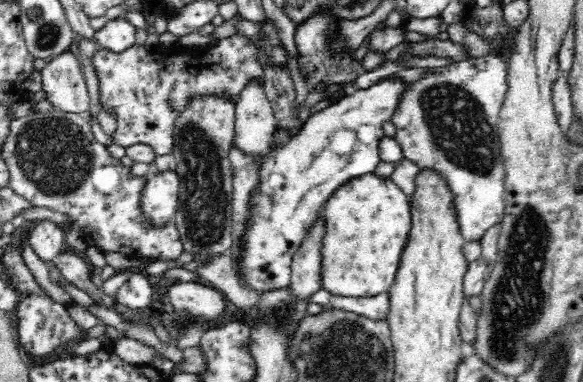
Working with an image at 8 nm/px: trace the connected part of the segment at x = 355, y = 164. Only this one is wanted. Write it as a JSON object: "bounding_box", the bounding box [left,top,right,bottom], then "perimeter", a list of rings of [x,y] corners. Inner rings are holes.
{"bounding_box":[242,73,412,293],"perimeter":[[[393,73],[368,88],[357,89],[339,103],[313,113],[305,122],[301,136],[289,139],[276,151],[266,154],[260,172],[260,189],[254,192],[252,200],[254,213],[242,258],[246,280],[252,290],[264,293],[286,288],[292,276],[292,260],[303,242],[305,228],[329,194],[349,178],[377,170],[382,160],[380,144],[387,138],[383,124],[393,123],[397,118],[412,84]]]}

